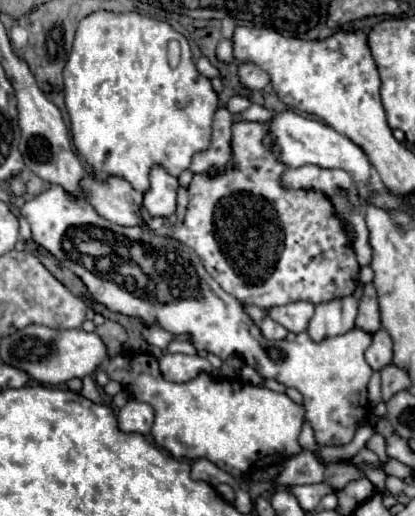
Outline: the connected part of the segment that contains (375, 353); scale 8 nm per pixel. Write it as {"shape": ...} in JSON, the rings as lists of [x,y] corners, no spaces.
{"shape":[[[379,330],[373,334],[373,342],[369,350],[365,352],[365,360],[373,370],[383,370],[385,366],[391,364],[391,338],[385,330]]]}

